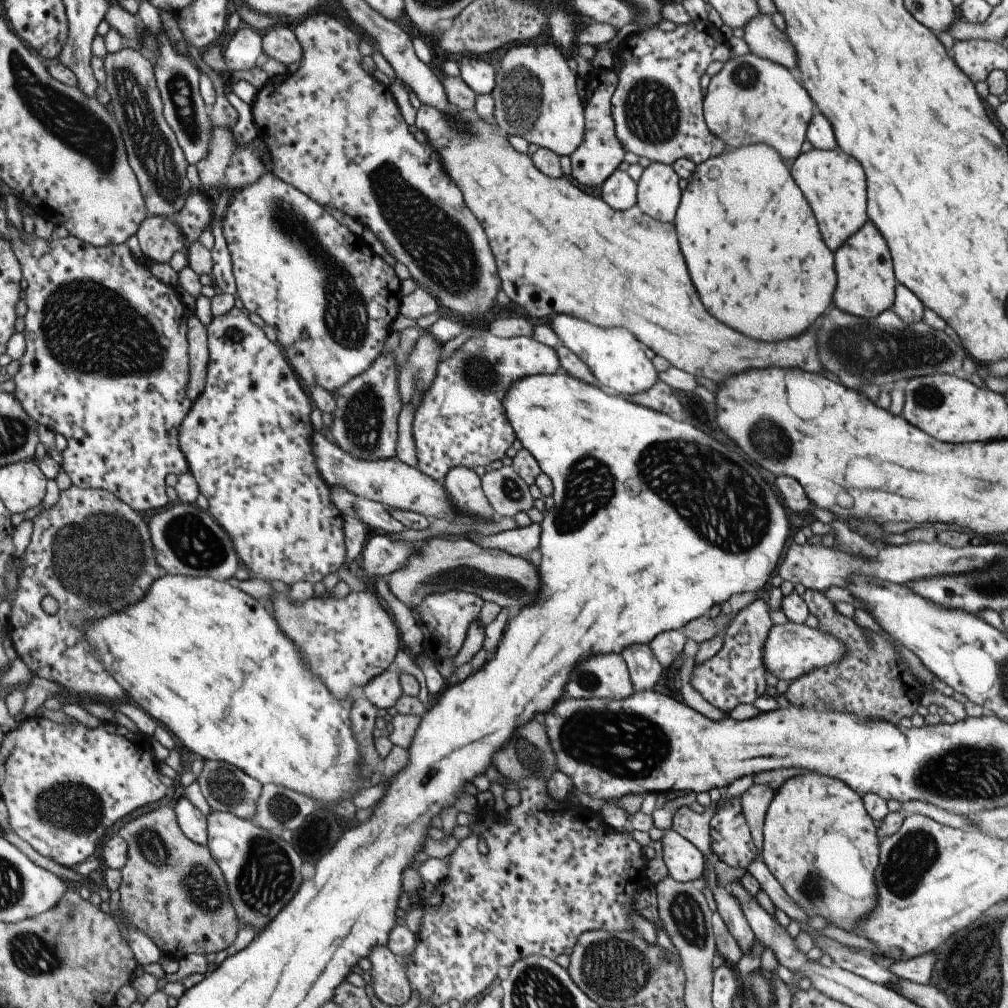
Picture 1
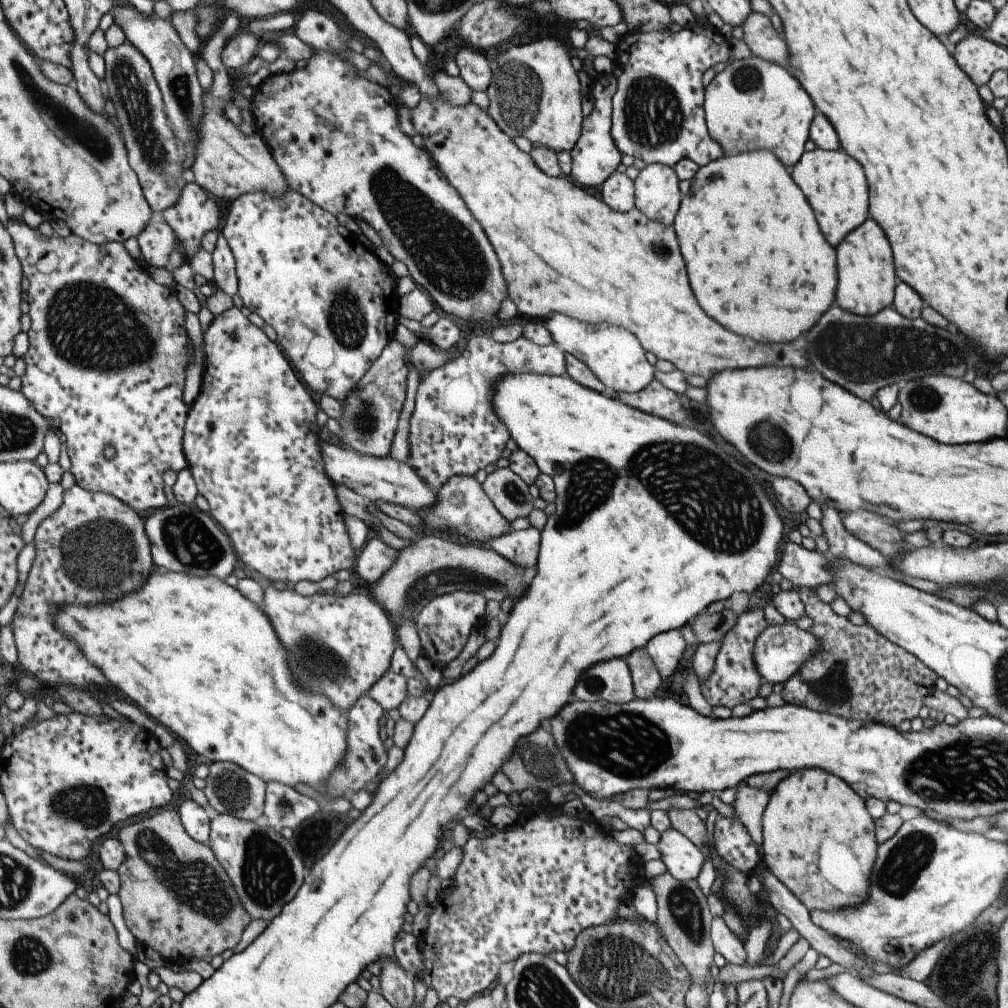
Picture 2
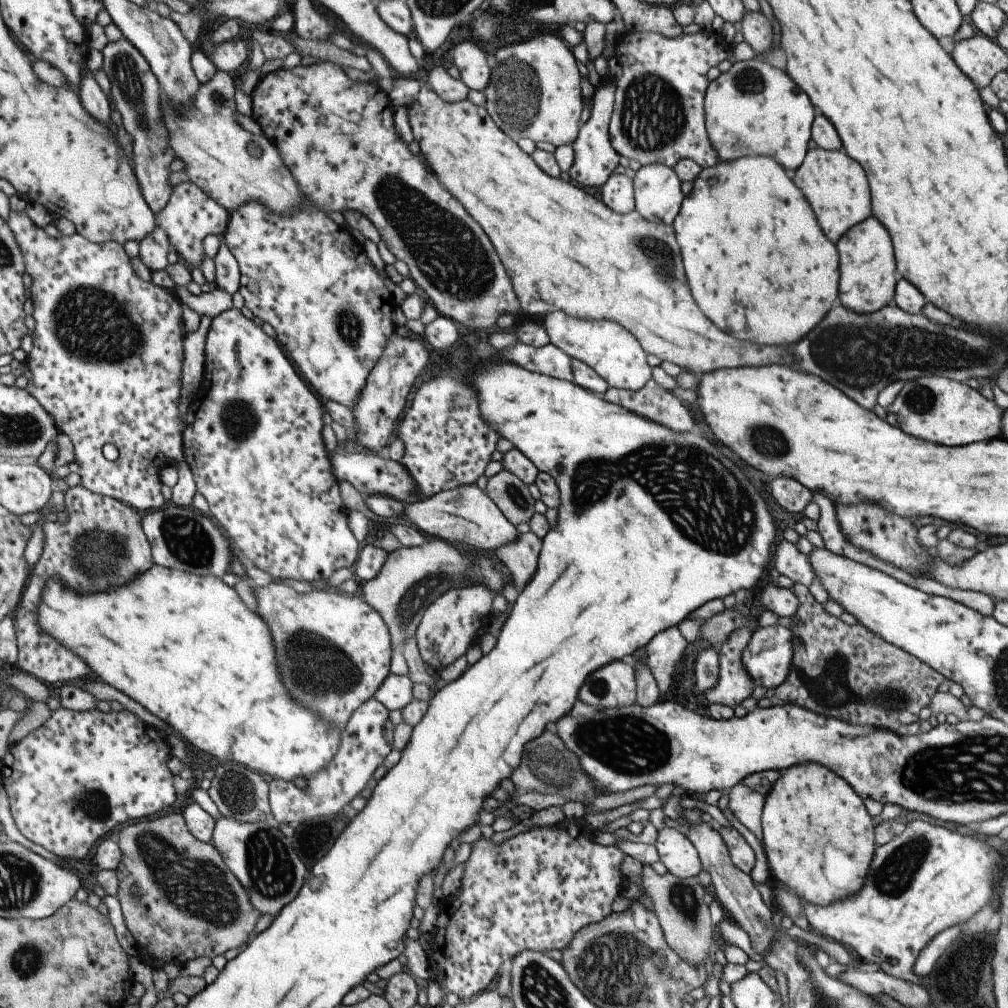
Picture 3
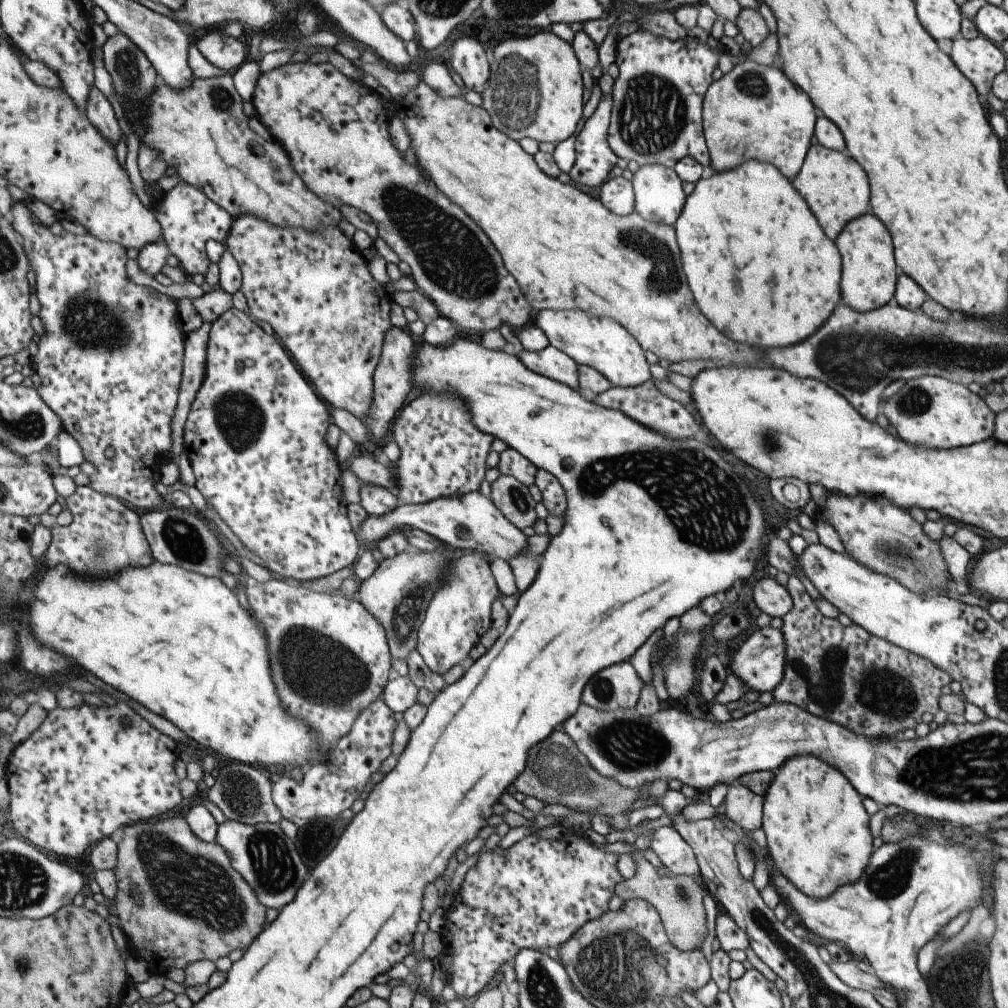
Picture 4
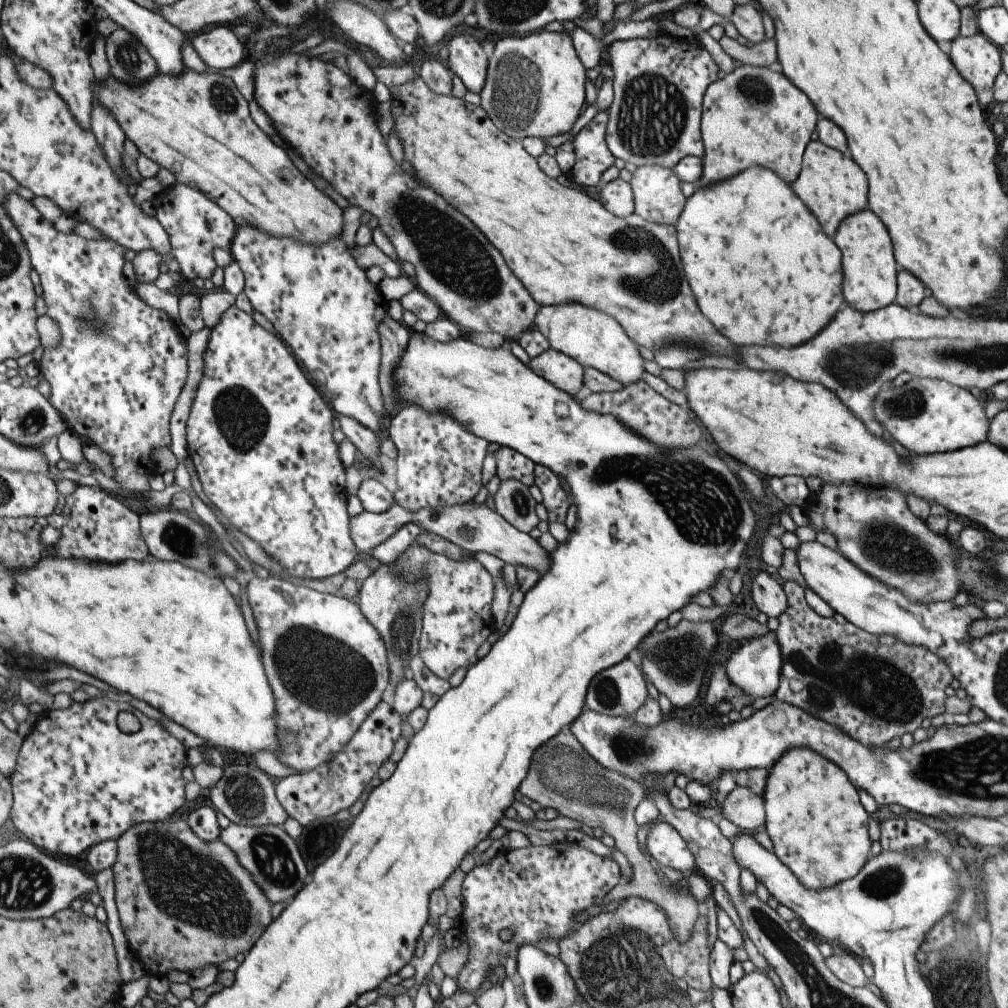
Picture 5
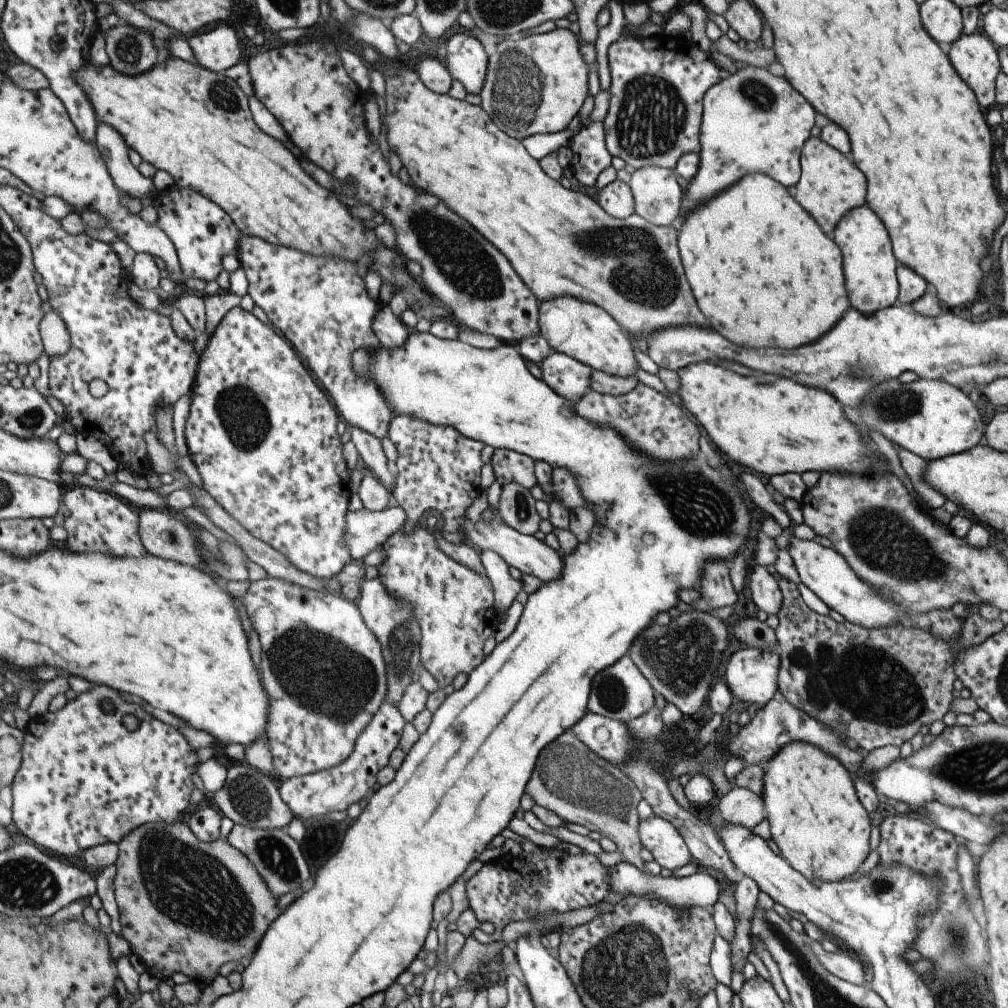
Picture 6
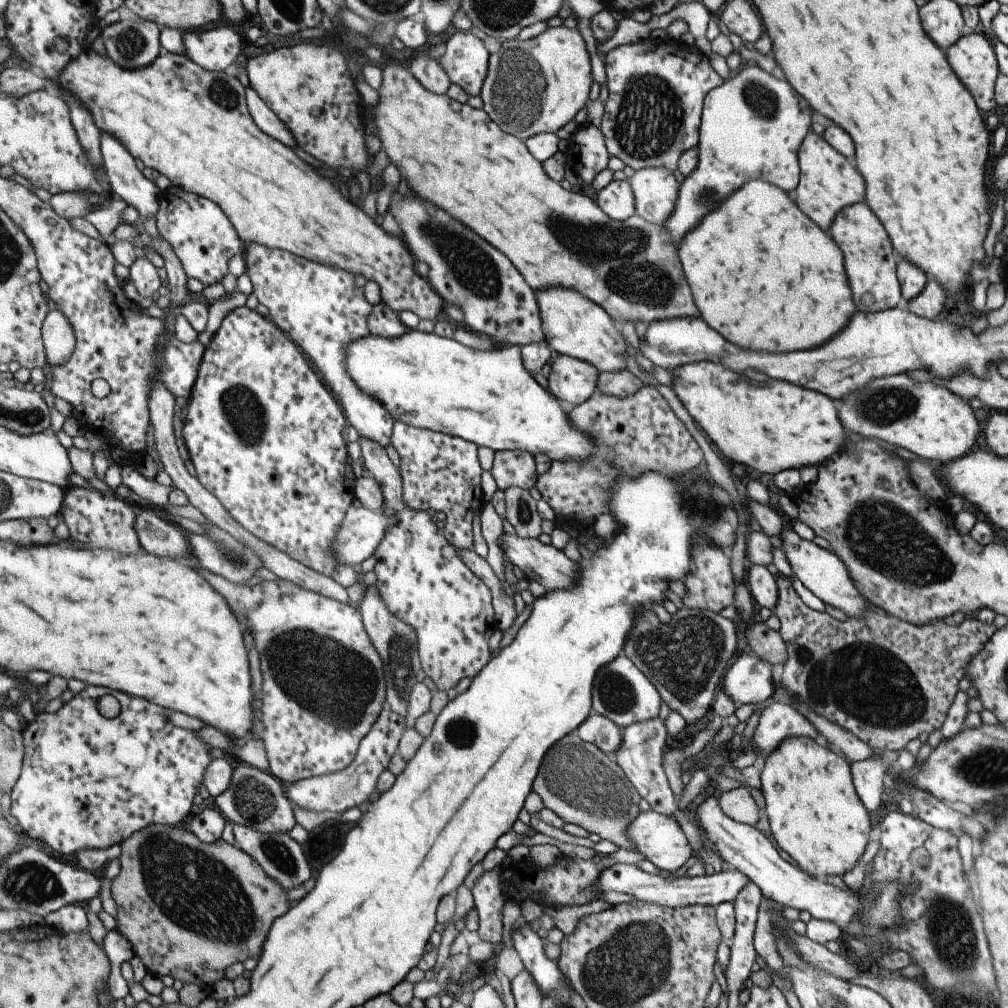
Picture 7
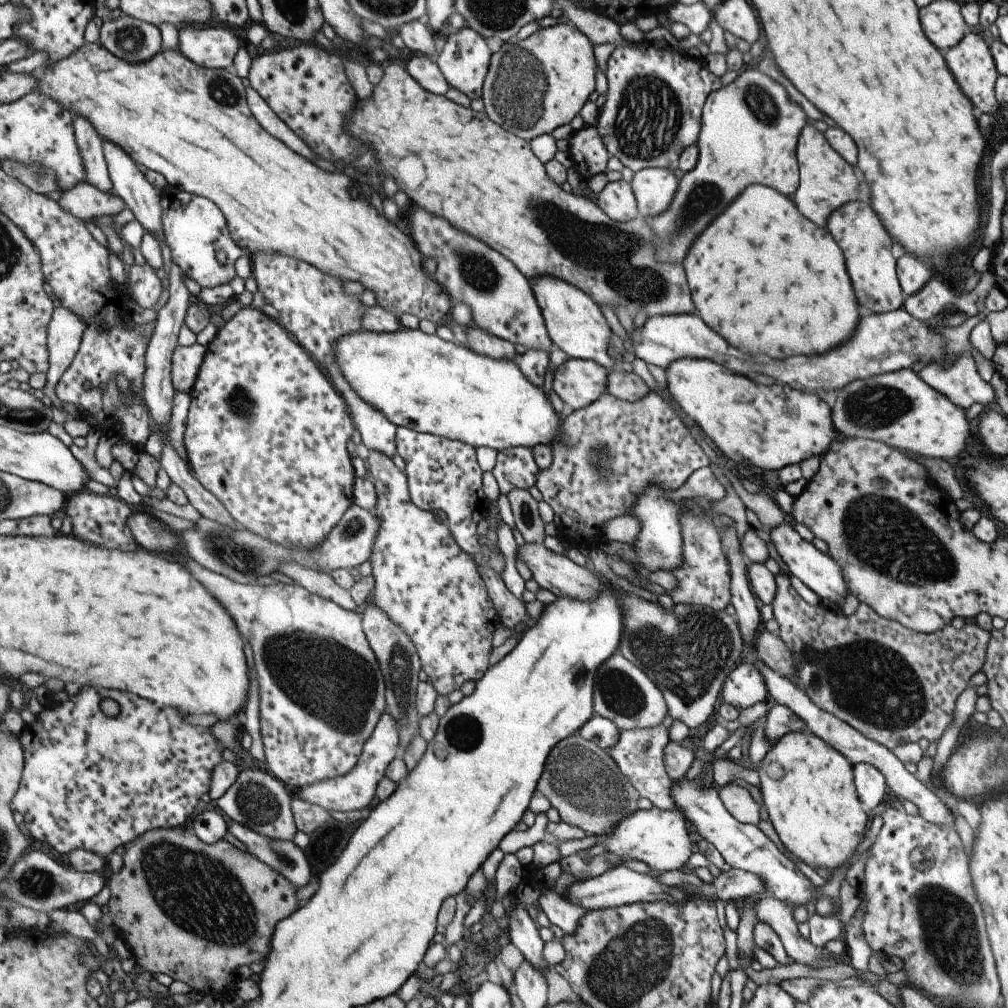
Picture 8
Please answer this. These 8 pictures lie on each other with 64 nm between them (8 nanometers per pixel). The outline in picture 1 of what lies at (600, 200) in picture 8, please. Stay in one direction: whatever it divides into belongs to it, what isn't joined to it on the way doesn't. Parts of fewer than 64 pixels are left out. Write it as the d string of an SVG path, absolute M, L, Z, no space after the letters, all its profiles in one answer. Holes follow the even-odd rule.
M615 169L601 185L600 198L613 210L627 210L635 205L636 183L625 171Z

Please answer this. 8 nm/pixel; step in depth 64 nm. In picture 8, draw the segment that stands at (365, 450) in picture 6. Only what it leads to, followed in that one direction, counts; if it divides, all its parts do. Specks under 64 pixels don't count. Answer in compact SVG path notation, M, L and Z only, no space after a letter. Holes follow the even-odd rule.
M369 450L369 456L365 462L367 462L367 472L369 472L369 479L371 480L377 501L372 512L374 516L378 517L380 526L373 549L371 550L370 558L371 561L371 575L373 576L373 589L370 592L369 599L375 603L380 610L393 622L395 625L401 626L402 630L406 632L407 637L414 644L418 660L420 661L420 670L422 670L429 682L431 682L432 688L435 690L437 695L447 695L453 690L458 690L461 684L467 680L477 681L487 671L489 667L489 655L492 650L491 647L491 636L494 629L500 626L498 615L494 612L491 600L486 592L486 586L483 585L482 579L478 576L478 571L475 569L473 558L467 555L463 550L460 550L452 537L448 534L447 527L443 526L436 518L435 514L427 512L425 510L416 508L409 500L408 493L406 490L406 476L399 471L393 462L385 454L379 453L378 451Z

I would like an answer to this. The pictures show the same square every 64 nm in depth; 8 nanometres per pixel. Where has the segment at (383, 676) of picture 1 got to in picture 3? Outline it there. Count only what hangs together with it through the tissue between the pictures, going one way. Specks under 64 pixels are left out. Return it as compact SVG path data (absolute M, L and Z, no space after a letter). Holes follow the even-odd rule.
M389 673L372 698L381 702L387 710L401 710L407 706L407 702L413 700L411 687L407 674L403 676Z

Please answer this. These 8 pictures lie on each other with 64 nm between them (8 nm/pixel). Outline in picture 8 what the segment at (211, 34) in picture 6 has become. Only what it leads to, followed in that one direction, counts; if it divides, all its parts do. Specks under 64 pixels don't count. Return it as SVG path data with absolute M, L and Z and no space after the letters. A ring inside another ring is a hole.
M185 25L178 28L178 52L196 66L205 69L225 69L234 64L239 40L227 26L197 28Z

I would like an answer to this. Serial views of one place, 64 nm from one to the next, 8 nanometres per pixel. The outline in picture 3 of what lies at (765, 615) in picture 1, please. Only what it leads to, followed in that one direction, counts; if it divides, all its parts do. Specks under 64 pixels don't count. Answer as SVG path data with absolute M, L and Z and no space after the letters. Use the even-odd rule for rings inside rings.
M745 625L737 628L727 636L727 640L717 650L719 678L715 686L703 694L709 705L723 704L733 708L751 696L751 690L755 685L741 666L741 653L745 650L753 632L754 630Z

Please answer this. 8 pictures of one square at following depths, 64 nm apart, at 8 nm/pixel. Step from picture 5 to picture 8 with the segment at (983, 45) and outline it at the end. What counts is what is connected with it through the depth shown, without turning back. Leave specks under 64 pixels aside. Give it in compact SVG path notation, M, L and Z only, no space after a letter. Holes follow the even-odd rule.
M965 32L961 41L943 54L943 59L955 82L957 82L959 89L967 96L971 105L978 108L981 113L994 116L998 109L998 103L994 98L994 85L998 74L989 51L989 46L977 34Z

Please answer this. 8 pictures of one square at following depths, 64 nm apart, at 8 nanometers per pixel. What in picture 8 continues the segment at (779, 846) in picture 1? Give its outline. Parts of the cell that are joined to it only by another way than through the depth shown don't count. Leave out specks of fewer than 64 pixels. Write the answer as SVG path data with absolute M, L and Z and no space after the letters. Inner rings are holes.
M807 730L785 734L771 746L761 760L758 770L760 783L758 790L763 799L765 813L767 813L765 817L769 819L783 848L811 869L823 868L831 873L839 866L843 866L851 860L851 856L857 852L859 844L867 835L867 810L857 799L852 782L852 766L853 764L849 763L838 751ZM771 764L781 766L783 774L779 780L769 778L767 772Z

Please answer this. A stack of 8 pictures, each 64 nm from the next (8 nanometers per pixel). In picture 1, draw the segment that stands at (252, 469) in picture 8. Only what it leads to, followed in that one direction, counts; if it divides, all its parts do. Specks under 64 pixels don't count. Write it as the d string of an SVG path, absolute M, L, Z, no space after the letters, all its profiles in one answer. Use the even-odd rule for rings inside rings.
M236 307L231 308L227 314L212 317L211 322L206 326L206 341L208 360L203 390L192 401L191 408L185 414L185 418L177 430L177 446L185 457L188 472L195 479L199 494L207 500L208 507L206 510L231 539L233 550L236 552L241 566L267 582L279 580L279 582L284 582L289 586L299 581L315 584L315 582L321 581L323 576L336 572L341 566L346 566L346 555L342 524L344 518L331 504L329 499L331 488L319 476L315 466L315 456L311 454L311 434L314 430L310 423L309 414L313 410L312 402L303 392L302 383L294 370L285 362L286 358L281 348L270 342L261 328L251 323L247 319L247 315L245 316Z

